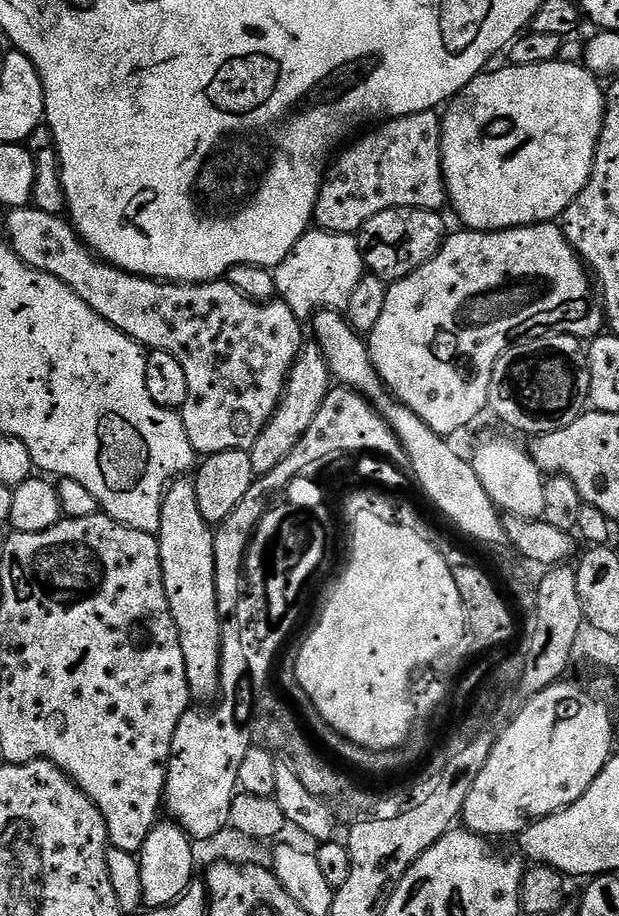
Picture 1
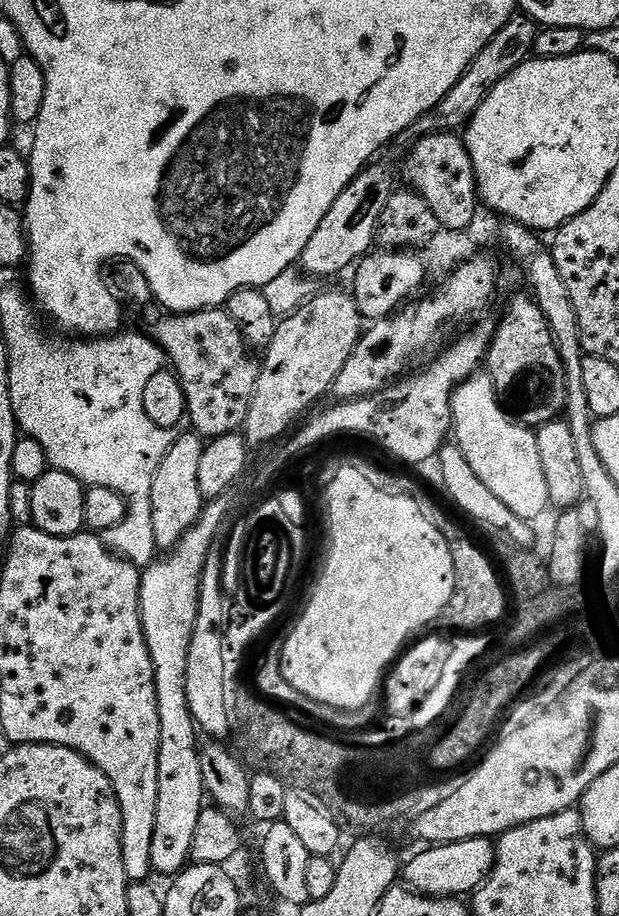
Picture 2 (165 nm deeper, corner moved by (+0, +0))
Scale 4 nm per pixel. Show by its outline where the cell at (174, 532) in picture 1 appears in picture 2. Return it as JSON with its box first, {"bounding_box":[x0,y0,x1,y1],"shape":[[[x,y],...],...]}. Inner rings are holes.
{"bounding_box":[150,430,206,549],"shape":[[[192,430],[185,436],[177,435],[170,450],[166,450],[166,458],[162,458],[162,466],[158,466],[158,474],[154,474],[154,486],[150,486],[150,515],[154,518],[157,549],[173,548],[202,514],[206,501],[198,487],[198,469],[202,467],[205,443],[205,437]]]}

